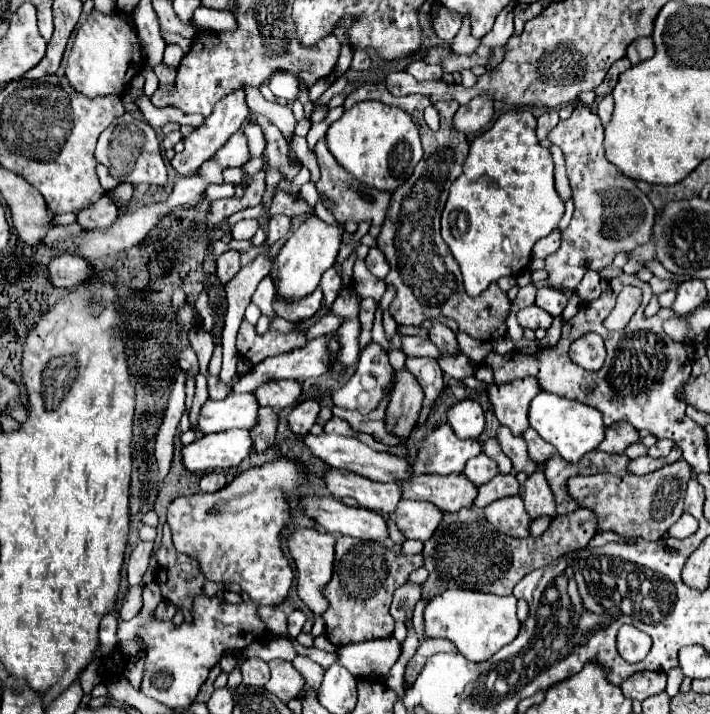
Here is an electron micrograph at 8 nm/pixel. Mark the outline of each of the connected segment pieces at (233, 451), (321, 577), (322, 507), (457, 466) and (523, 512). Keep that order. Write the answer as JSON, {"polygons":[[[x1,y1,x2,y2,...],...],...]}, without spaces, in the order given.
{"polygons":[[[231,429,205,435,183,447,183,463,189,471,217,471,237,467,253,453,249,431]],[[297,529,289,537,289,551,297,563,297,589,301,601,315,613,323,615,327,609,327,597,323,595,323,587,331,581,333,561,335,561,335,537,317,529]],[[303,497,301,505,305,507,305,513,329,533,341,533,379,543,389,539,387,521,369,509,347,507,333,497]],[[449,425,437,427,425,437,417,455,415,473,463,473,467,459,479,455,483,445,477,439,459,439]],[[505,497,493,501,485,511,485,519,509,537,529,537,529,527,533,523,531,515,523,505,521,497]]]}

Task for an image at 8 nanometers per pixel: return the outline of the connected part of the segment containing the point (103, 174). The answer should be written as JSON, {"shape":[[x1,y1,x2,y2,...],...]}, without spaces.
{"shape":[[101,163,97,165,97,175,99,175,99,181,101,181,101,185,109,191,109,189,115,189,117,185,119,185,119,181,115,181,113,177,111,177,111,173,107,173,107,167,103,167]]}

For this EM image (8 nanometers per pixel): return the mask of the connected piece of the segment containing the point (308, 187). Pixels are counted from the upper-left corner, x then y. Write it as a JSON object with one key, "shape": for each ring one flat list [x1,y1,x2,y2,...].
{"shape":[[309,181,309,183,305,183,303,187,301,187,301,197,309,203,309,205,315,205,315,199,317,199,317,183,315,181]]}

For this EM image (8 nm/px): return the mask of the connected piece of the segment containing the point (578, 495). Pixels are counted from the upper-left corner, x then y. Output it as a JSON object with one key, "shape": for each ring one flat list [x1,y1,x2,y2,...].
{"shape":[[685,459,665,465,659,471,647,475,615,477,611,473,599,475,575,475,569,479,569,493,581,507,595,511,599,519,599,531,615,531,625,539,661,539,667,529,683,515,683,491,691,479,691,467]]}

